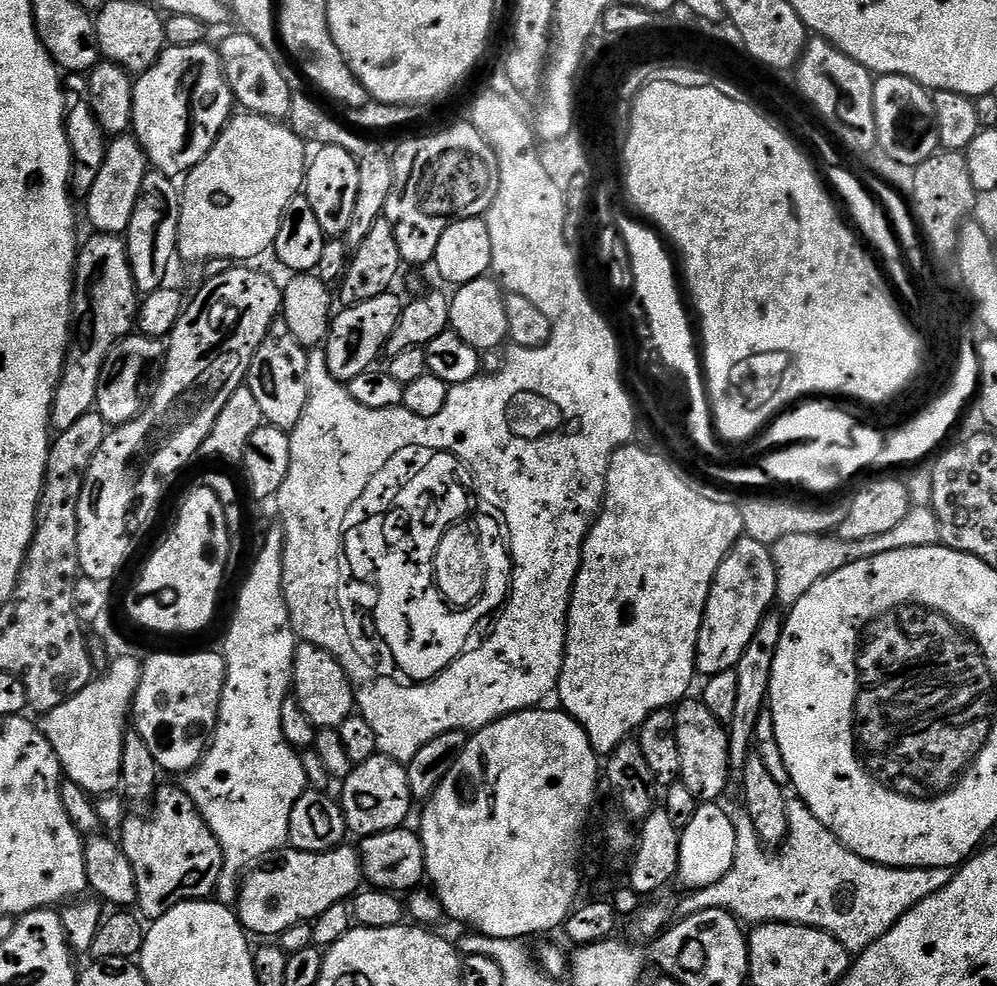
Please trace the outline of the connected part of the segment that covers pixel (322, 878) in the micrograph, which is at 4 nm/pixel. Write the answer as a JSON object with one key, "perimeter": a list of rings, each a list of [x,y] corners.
{"perimeter":[[[285,846],[279,852],[272,853],[259,866],[253,867],[243,877],[238,888],[238,893],[240,892],[238,915],[245,932],[253,937],[278,938],[286,930],[290,930],[290,926],[307,924],[316,920],[318,914],[330,910],[330,906],[343,904],[355,896],[362,884],[360,854],[355,847],[348,847],[331,848],[328,852],[303,852],[297,848]]]}

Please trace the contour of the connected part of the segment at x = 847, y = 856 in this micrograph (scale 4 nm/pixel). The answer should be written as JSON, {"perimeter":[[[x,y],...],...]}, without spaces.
{"perimeter":[[[798,798],[788,802],[788,836],[779,850],[769,850],[758,838],[748,813],[740,810],[732,816],[734,826],[734,866],[714,886],[698,888],[687,893],[684,912],[697,909],[721,908],[731,912],[748,926],[758,924],[801,924],[807,928],[820,928],[829,932],[850,954],[864,952],[875,940],[882,938],[922,898],[930,898],[952,880],[950,868],[891,868],[875,864],[850,852],[842,842]]]}

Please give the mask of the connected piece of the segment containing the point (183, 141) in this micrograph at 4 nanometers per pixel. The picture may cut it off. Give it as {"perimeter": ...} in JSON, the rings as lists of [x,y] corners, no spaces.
{"perimeter":[[[205,42],[181,48],[165,47],[158,62],[154,62],[154,66],[150,66],[150,70],[146,70],[141,76],[135,77],[132,86],[134,104],[131,135],[135,136],[147,154],[149,165],[155,171],[173,178],[180,178],[191,172],[194,166],[198,166],[198,162],[202,162],[202,158],[206,158],[206,154],[210,154],[214,142],[234,112],[232,91],[224,77],[220,55],[210,44]]]}

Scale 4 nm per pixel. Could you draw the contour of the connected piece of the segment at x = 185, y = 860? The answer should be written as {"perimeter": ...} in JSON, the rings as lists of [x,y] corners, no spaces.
{"perimeter":[[[157,787],[150,810],[149,816],[132,816],[125,822],[118,843],[134,866],[139,915],[153,921],[187,900],[209,899],[220,884],[224,855],[218,838],[183,787]]]}

